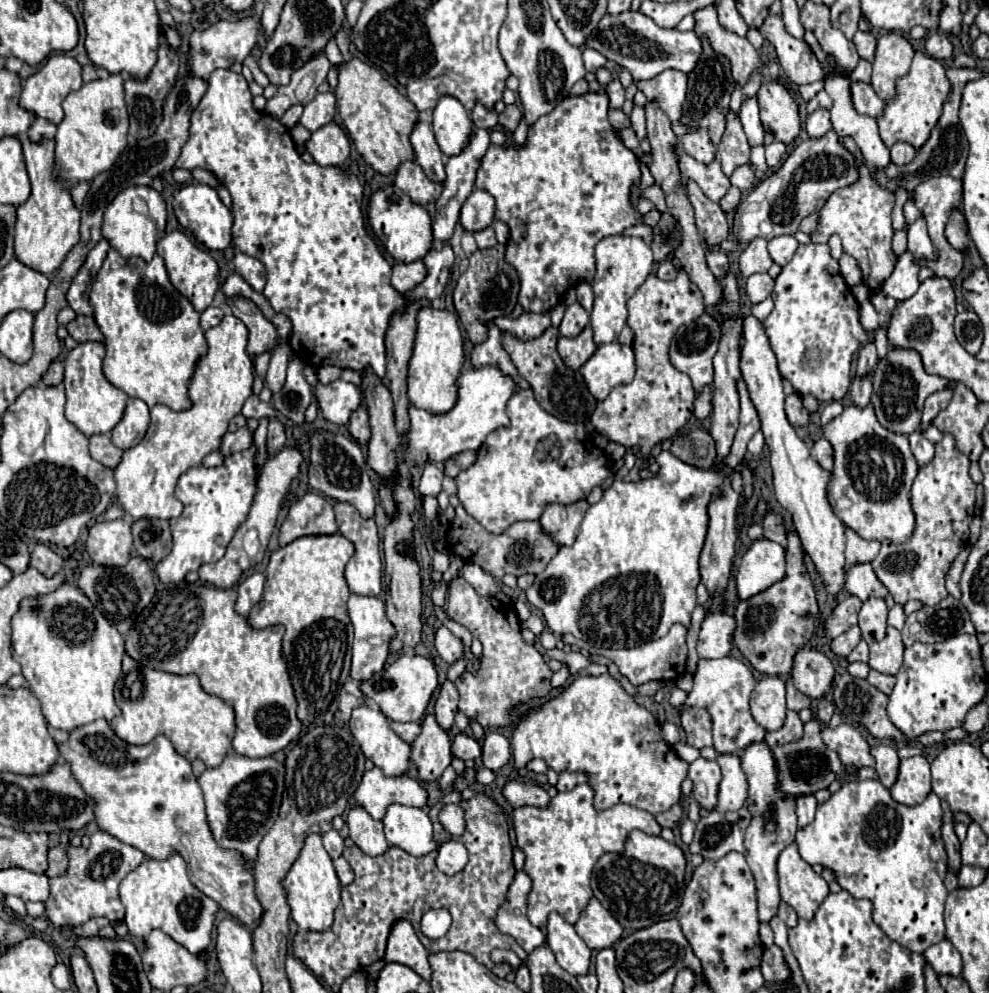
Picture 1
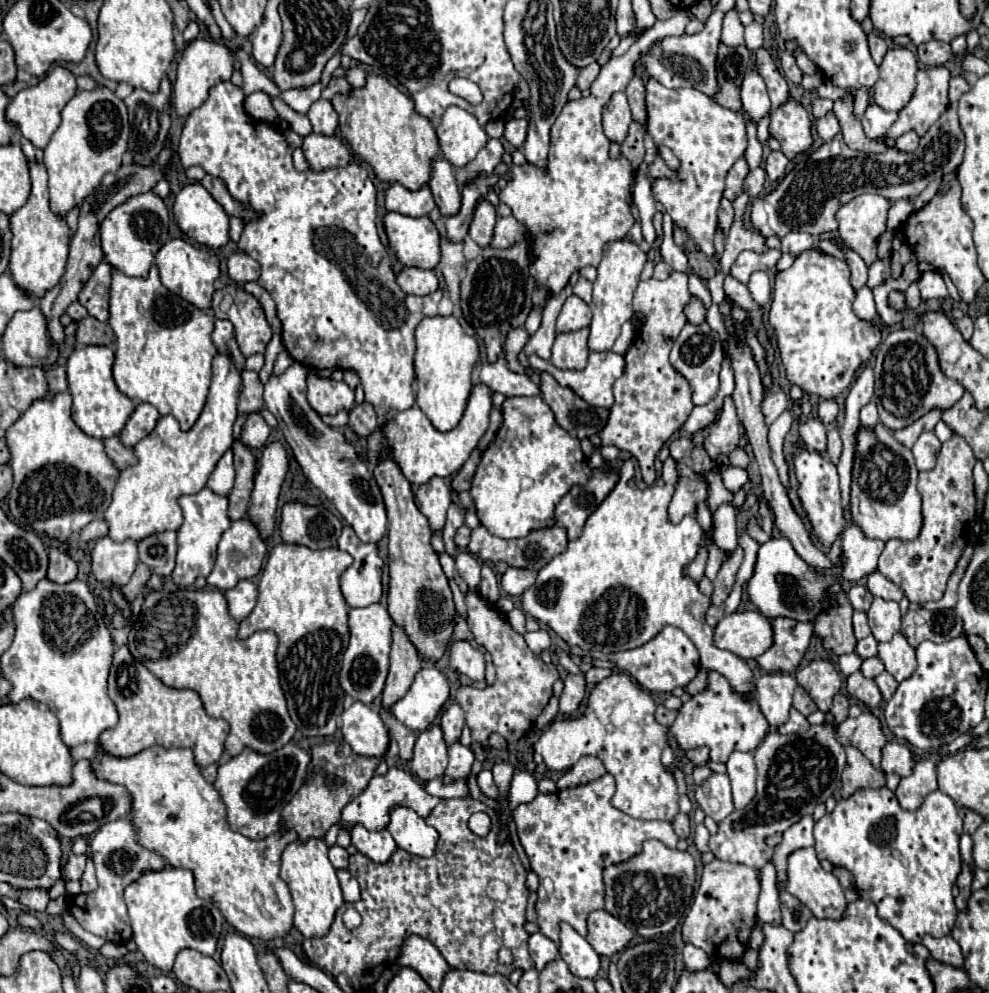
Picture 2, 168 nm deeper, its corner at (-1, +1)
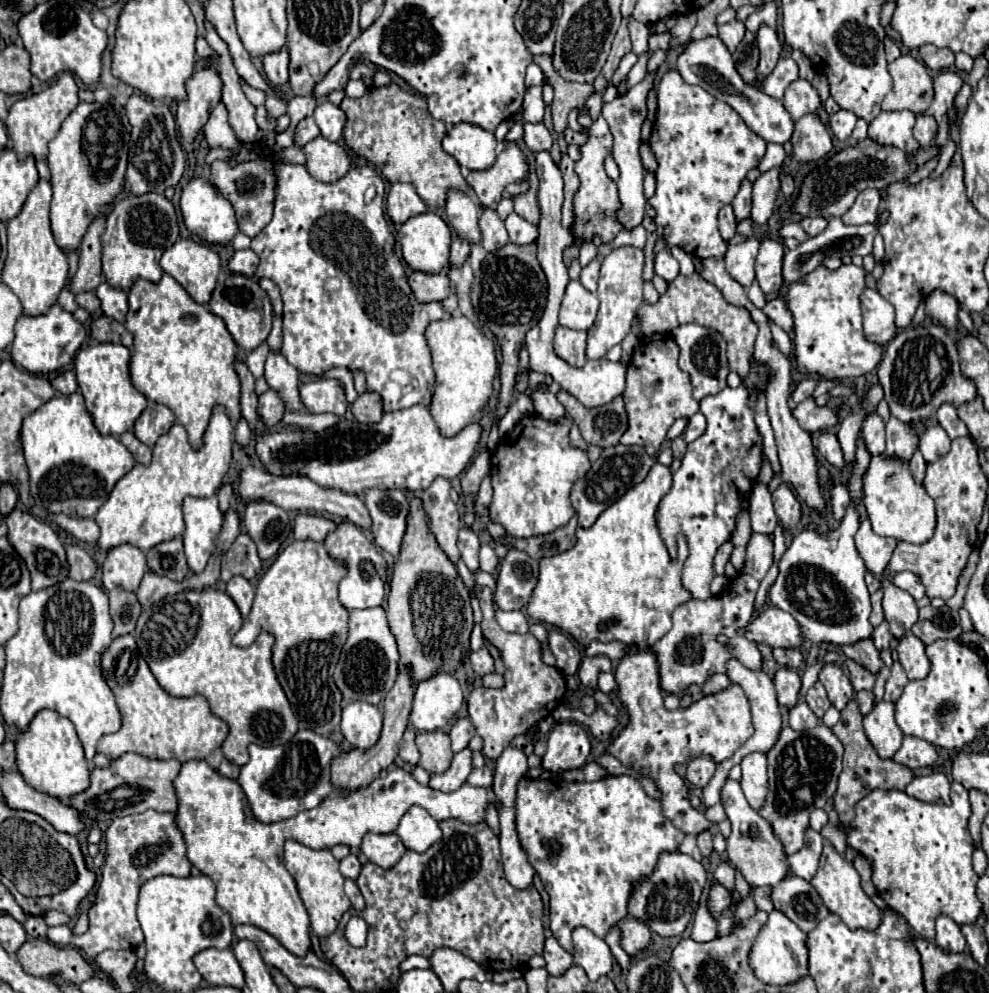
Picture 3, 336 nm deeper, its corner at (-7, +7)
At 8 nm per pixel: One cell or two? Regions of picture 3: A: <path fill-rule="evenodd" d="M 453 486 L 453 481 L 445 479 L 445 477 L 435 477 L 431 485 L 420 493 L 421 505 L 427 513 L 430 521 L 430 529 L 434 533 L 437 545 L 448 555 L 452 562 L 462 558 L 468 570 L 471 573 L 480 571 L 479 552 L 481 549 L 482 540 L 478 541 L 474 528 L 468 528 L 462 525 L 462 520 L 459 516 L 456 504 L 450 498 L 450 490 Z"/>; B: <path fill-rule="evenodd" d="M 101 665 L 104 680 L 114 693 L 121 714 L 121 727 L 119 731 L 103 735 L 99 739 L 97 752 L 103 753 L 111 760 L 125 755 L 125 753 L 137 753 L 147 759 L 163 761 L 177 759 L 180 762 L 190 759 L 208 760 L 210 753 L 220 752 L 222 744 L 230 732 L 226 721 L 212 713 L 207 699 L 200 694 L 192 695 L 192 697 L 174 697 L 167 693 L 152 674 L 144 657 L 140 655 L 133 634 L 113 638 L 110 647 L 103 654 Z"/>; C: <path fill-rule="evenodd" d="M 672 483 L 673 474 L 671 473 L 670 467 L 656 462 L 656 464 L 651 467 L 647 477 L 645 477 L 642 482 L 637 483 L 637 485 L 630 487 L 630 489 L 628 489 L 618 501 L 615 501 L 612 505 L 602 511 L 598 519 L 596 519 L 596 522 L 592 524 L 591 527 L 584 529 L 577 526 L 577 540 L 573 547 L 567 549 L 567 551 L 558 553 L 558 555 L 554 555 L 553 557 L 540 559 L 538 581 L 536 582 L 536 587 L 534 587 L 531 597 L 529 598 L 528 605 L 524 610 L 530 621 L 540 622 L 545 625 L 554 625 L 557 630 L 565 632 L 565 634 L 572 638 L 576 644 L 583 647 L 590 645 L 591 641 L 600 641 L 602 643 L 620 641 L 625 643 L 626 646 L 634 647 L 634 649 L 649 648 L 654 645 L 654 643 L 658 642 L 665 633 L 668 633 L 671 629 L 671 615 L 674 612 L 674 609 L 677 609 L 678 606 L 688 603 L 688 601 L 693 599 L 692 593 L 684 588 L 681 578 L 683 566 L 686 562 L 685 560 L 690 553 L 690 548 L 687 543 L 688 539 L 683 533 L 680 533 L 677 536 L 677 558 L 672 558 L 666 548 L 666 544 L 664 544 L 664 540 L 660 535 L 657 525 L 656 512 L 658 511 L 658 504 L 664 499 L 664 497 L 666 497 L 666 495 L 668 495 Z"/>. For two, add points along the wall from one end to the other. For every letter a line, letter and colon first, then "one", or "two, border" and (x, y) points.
A: two, border (462, 525), (456, 539), (458, 553), (461, 557)
B: one
C: one

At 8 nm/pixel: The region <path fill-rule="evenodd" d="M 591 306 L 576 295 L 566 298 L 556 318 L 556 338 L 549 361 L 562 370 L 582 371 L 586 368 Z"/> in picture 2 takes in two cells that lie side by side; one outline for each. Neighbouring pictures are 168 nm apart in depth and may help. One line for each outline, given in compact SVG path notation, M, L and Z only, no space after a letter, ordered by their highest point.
M576 295L566 298L560 314L556 318L556 332L568 333L589 328L592 318L591 306Z
M589 328L557 333L549 361L562 370L582 371L586 368Z

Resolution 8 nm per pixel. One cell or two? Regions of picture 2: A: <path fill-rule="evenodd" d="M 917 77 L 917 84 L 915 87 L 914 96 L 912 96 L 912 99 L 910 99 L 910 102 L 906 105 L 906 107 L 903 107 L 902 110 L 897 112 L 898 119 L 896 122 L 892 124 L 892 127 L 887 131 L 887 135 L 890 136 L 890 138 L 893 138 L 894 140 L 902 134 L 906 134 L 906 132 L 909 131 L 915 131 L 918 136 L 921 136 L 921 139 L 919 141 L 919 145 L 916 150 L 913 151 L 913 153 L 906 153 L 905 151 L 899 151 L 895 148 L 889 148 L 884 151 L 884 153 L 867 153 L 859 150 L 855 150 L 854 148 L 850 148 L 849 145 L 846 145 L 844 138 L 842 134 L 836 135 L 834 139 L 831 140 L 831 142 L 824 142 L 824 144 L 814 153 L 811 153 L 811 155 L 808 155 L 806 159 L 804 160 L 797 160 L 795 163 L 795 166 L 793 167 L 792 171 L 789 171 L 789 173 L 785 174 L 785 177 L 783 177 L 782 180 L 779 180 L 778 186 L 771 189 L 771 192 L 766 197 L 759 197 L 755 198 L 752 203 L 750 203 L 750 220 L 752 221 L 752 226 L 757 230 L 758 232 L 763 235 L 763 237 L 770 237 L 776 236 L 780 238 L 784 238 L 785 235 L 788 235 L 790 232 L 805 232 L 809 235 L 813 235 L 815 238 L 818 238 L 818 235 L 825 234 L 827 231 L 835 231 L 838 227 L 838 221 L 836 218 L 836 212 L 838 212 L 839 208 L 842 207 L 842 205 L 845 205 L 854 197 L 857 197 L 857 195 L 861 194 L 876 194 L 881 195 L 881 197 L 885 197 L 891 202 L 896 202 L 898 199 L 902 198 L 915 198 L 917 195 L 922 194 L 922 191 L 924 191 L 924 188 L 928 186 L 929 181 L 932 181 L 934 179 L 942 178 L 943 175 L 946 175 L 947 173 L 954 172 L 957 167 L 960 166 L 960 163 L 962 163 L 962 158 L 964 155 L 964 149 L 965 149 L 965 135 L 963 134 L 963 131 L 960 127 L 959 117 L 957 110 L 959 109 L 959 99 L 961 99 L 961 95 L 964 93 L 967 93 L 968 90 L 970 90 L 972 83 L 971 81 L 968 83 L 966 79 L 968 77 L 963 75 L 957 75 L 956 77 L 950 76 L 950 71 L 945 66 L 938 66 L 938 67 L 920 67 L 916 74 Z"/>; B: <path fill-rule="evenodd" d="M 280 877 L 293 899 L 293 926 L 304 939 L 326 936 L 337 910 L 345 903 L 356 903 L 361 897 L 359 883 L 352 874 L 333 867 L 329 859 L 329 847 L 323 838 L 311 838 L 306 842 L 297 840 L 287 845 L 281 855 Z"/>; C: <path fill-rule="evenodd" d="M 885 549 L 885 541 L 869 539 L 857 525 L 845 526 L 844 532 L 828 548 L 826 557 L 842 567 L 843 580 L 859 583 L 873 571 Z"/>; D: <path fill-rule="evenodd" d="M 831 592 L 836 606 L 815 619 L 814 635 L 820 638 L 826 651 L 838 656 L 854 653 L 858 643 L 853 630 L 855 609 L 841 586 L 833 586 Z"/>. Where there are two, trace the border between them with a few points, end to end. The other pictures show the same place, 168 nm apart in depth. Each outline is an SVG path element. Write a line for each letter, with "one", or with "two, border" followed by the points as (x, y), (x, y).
A: two, border (951, 77), (948, 81), (948, 104), (946, 108), (925, 132), (920, 135)
B: two, border (337, 870), (336, 876), (342, 893), (342, 899), (345, 902)
C: one
D: one

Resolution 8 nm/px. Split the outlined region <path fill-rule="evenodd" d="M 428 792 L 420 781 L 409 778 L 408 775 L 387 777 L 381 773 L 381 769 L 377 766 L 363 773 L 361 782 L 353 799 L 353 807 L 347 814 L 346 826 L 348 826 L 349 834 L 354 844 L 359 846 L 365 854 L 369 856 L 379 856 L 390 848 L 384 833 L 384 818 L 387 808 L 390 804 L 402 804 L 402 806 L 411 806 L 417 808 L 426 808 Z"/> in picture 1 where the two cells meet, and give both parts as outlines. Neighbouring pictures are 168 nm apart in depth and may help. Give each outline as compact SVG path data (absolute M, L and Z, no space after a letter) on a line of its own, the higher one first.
M377 766L363 773L353 802L382 821L390 804L426 808L428 792L420 781L408 775L387 777Z
M355 803L347 814L346 826L354 844L369 856L379 856L390 848L382 821L375 820L369 812Z

